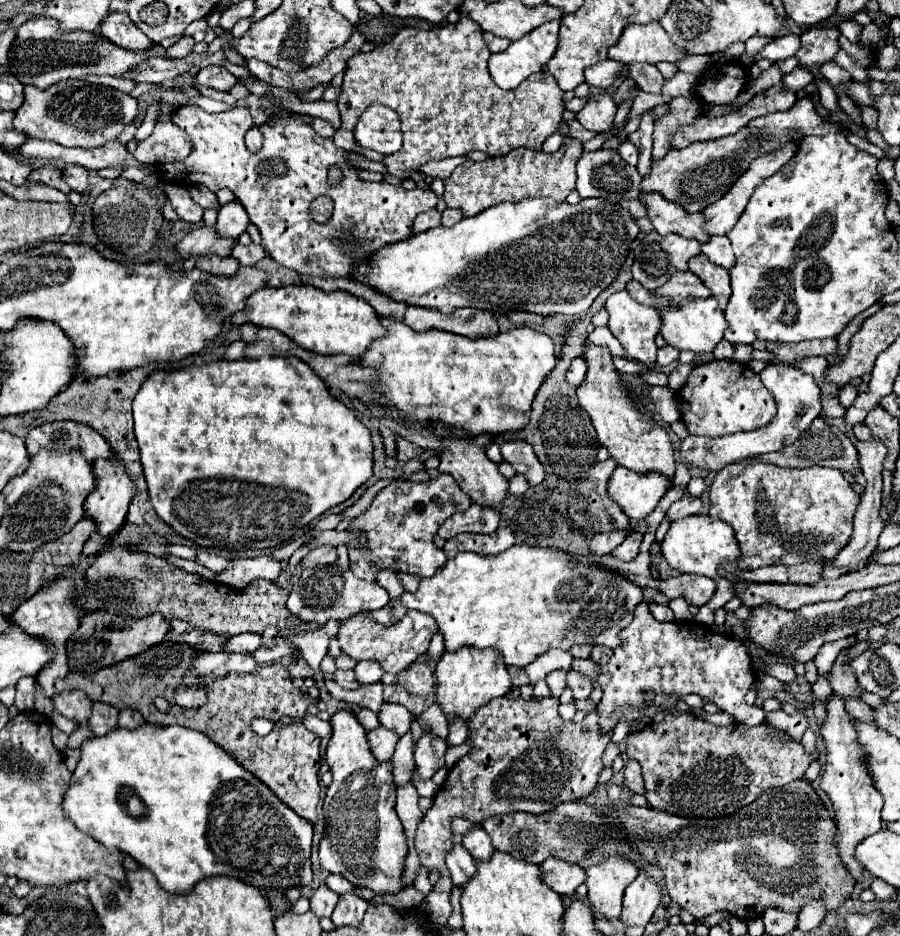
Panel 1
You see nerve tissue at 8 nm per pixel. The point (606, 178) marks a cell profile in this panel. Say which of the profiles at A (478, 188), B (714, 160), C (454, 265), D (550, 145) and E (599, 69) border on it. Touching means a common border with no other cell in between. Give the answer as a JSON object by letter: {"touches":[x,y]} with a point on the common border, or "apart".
{"A":{"touches":[575,169]},"B":{"touches":[639,185]},"C":{"touches":[601,198]},"D":"apart","E":"apart"}

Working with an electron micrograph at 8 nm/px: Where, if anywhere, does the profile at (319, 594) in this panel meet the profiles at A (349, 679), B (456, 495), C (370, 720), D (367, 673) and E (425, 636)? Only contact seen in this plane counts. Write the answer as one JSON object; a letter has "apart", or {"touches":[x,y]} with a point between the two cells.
{"A":"apart","B":{"touches":[358,577]},"C":"apart","D":"apart","E":{"touches":[355,614]}}

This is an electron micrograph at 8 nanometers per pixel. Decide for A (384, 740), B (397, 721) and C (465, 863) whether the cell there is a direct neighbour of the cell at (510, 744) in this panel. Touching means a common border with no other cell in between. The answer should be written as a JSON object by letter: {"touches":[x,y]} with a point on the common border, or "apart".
{"A":"apart","B":"apart","C":{"touches":[447,866]}}

